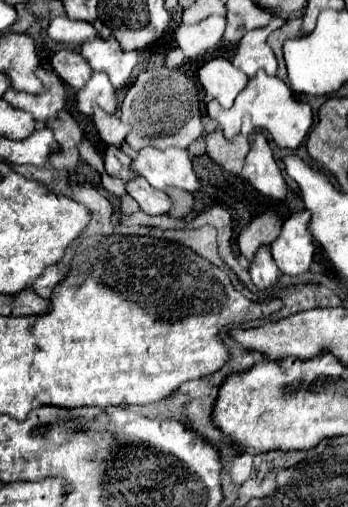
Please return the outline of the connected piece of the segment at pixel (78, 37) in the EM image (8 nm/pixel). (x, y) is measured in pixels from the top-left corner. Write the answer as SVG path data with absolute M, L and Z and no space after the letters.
M60 16L60 18L54 18L50 22L48 36L56 42L66 44L66 46L80 48L86 40L92 40L92 36L96 36L96 30L88 22L68 20L66 16Z

